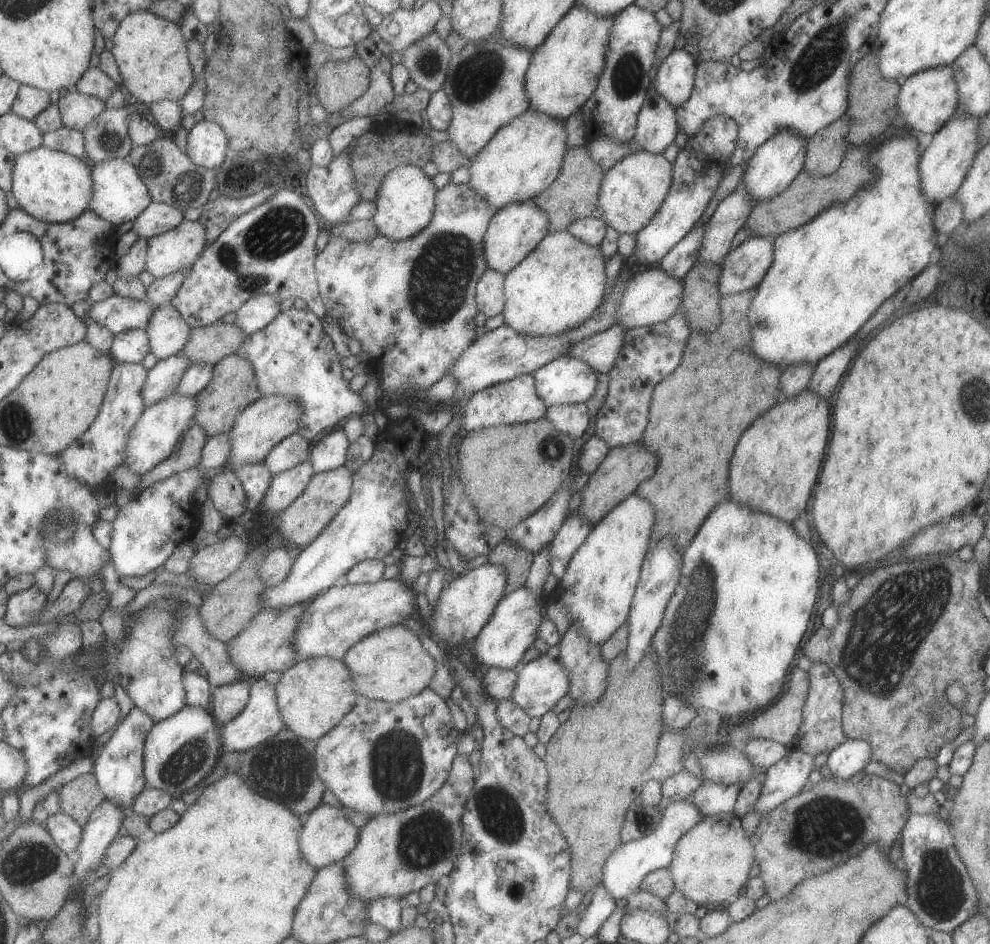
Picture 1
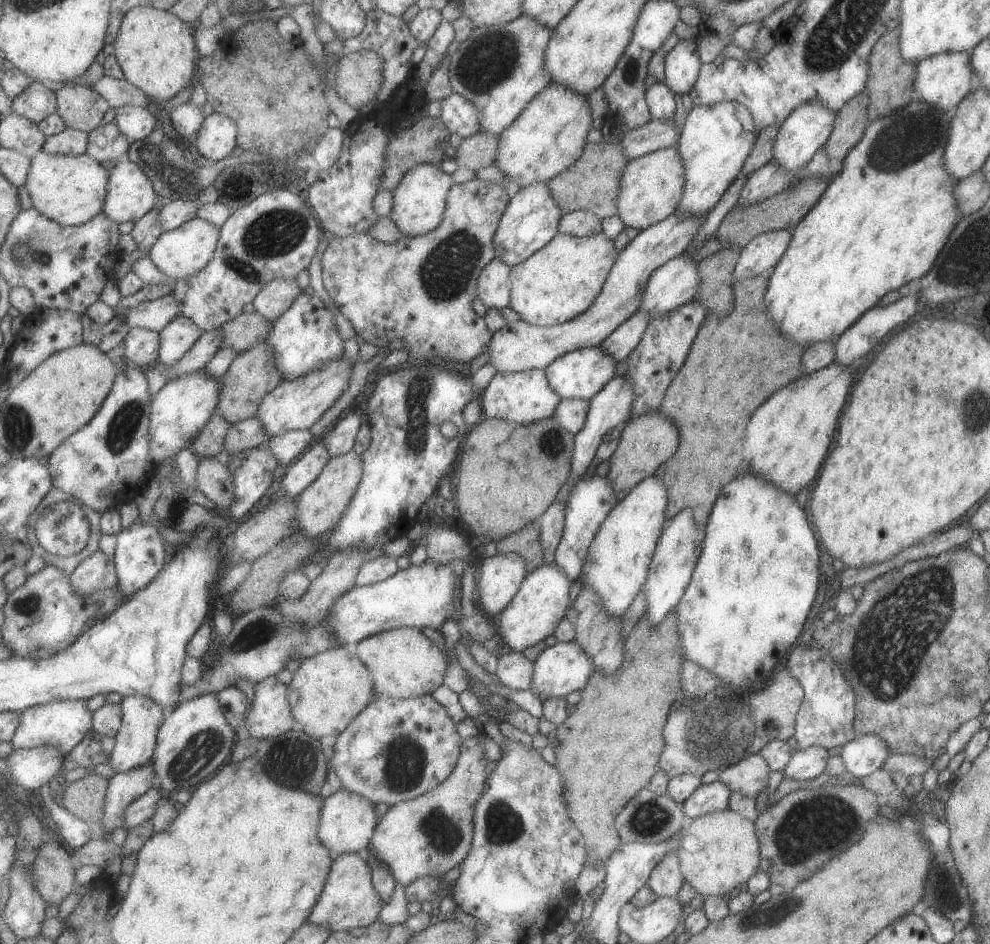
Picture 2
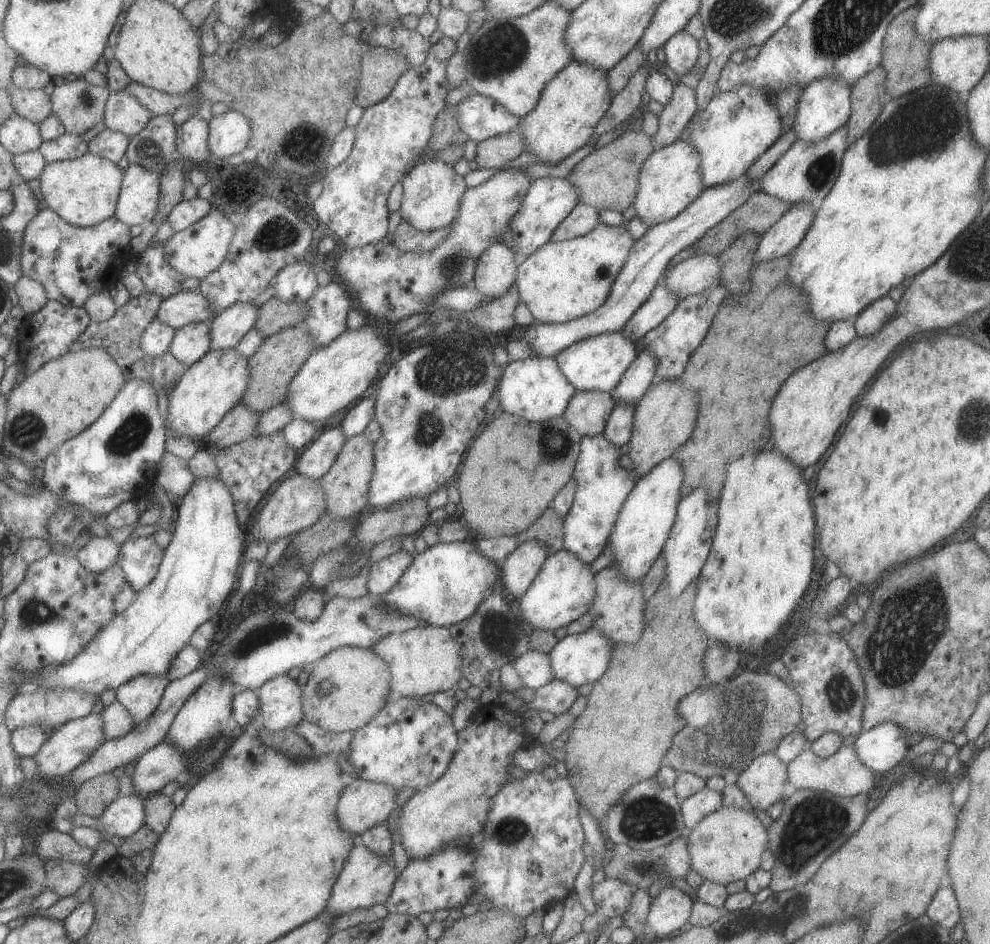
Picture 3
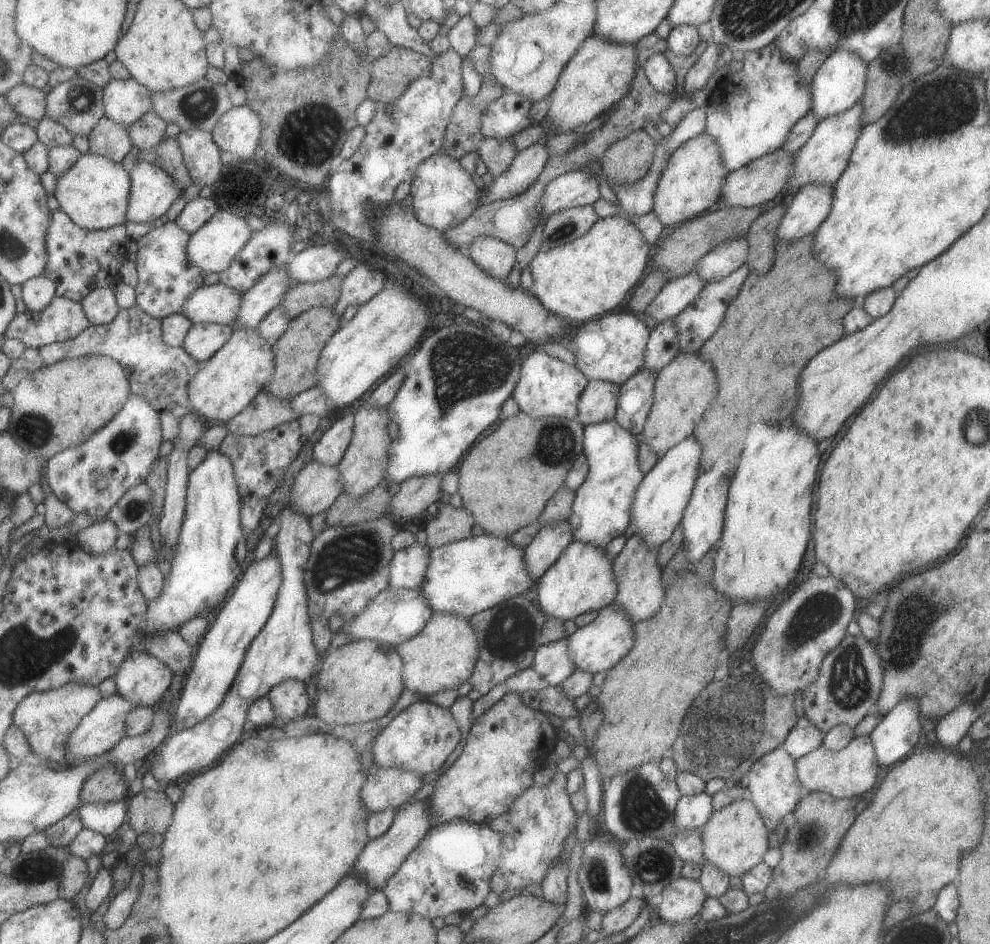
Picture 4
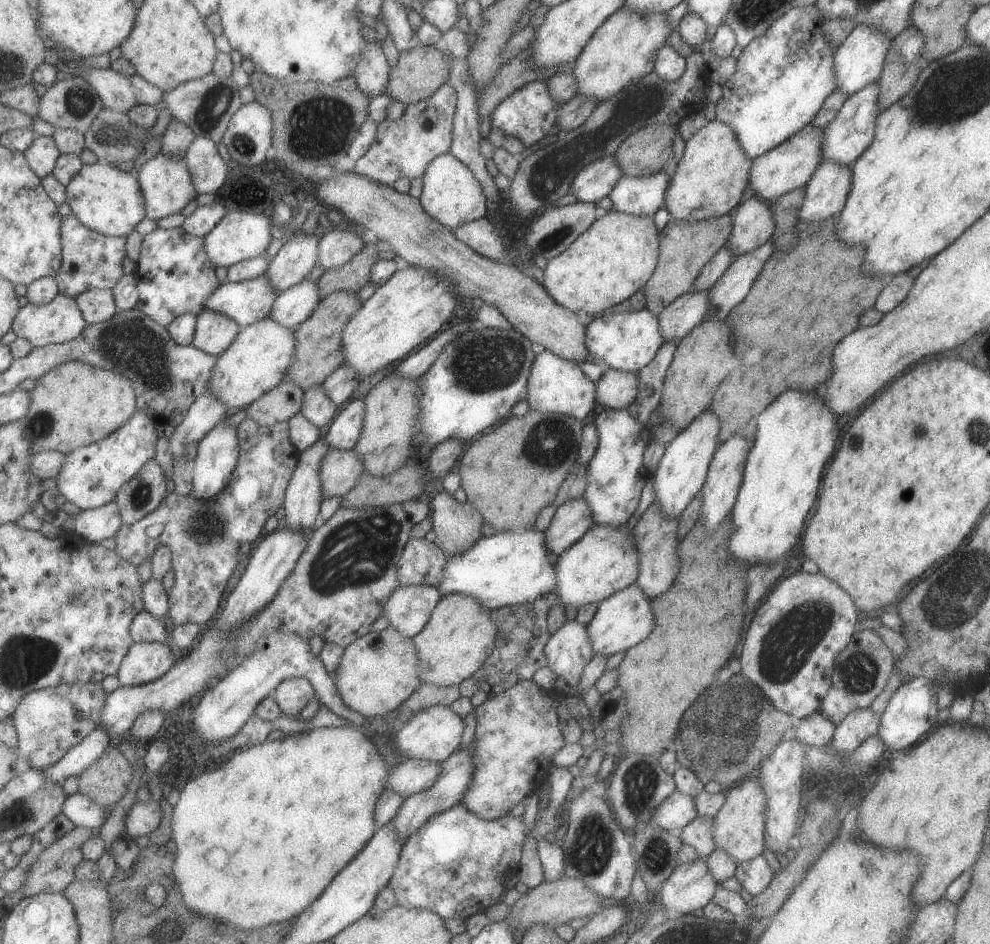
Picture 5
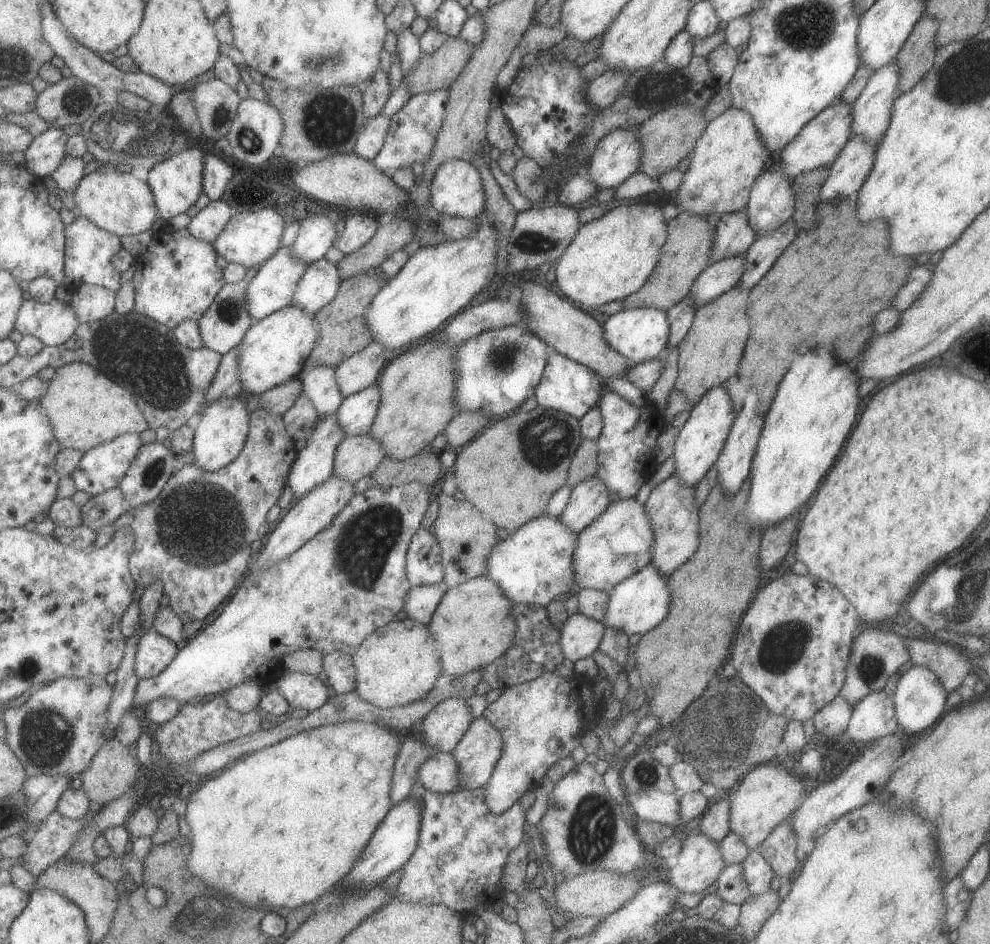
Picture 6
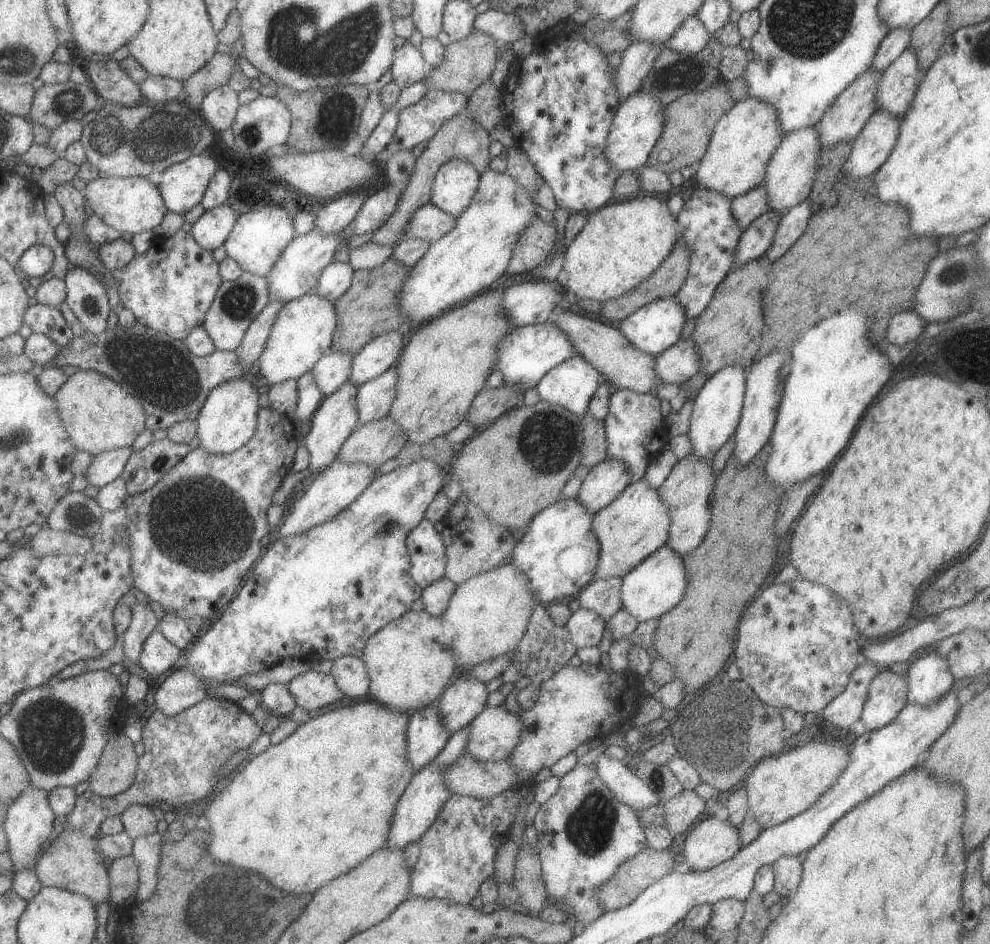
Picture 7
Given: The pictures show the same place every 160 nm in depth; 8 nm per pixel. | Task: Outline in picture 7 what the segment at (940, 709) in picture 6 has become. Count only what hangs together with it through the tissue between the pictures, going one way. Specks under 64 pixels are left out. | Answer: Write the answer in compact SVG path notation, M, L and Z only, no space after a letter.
M935 651L917 658L906 669L908 682L906 704L927 706L939 695L952 688L952 677L948 662Z

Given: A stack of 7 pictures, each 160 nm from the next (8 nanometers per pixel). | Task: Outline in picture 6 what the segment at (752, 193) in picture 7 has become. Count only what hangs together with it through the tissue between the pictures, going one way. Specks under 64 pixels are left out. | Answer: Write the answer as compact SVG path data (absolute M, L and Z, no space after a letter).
M744 208L721 214L714 230L713 248L710 248L711 262L745 252L757 237L752 232Z

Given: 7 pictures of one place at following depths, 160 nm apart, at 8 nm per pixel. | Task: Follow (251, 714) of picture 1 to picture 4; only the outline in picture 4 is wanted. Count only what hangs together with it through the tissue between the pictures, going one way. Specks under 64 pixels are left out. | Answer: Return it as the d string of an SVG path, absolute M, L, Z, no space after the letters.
M289 679L274 686L268 697L274 704L278 725L296 721L309 714L313 708L307 694L307 684L297 679Z

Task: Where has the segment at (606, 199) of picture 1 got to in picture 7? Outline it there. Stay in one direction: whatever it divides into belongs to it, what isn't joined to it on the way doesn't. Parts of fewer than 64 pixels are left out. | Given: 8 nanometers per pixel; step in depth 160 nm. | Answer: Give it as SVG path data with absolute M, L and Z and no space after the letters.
M748 97L737 101L713 127L708 147L694 174L700 187L734 199L761 185L768 160L781 142L782 131L776 108L763 99Z

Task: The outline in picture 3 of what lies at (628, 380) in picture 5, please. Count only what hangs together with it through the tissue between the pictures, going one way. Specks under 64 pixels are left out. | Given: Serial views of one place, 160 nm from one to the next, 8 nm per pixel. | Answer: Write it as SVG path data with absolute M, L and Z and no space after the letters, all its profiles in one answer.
M575 391L561 417L580 436L602 432L614 407L611 394L601 391Z

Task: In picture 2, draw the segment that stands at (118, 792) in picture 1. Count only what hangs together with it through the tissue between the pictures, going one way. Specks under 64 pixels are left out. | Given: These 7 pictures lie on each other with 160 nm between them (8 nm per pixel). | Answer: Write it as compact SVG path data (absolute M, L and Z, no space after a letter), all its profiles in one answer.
M141 694L123 697L121 707L124 713L123 725L117 734L116 745L110 753L111 760L109 760L109 766L115 774L135 770L154 760L159 730L168 713L168 710L164 709L161 704L157 704L153 698L147 698Z

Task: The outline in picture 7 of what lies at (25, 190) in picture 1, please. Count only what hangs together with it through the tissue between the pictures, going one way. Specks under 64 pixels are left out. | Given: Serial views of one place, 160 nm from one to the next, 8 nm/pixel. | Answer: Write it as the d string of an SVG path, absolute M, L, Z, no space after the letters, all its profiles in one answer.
M93 177L84 190L87 205L107 224L132 235L157 228L169 212L158 184L148 177Z

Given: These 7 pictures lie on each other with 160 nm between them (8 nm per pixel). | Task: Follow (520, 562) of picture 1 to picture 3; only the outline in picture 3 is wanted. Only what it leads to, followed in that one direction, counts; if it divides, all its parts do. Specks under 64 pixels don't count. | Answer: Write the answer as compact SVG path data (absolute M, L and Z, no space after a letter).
M551 504L523 532L516 535L518 544L533 539L542 542L553 554L563 549L562 518Z

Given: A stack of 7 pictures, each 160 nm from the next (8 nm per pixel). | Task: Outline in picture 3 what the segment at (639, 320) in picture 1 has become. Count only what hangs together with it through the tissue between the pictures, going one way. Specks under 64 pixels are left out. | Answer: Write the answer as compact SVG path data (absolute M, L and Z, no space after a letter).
M695 254L665 272L661 282L681 300L717 286L721 272L722 264L718 255Z

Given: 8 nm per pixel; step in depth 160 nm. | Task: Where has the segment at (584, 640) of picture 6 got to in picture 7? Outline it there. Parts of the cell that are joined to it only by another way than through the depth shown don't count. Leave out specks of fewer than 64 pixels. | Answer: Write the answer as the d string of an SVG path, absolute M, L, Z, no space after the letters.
M579 607L567 619L569 638L576 648L596 646L601 640L605 621L592 610Z

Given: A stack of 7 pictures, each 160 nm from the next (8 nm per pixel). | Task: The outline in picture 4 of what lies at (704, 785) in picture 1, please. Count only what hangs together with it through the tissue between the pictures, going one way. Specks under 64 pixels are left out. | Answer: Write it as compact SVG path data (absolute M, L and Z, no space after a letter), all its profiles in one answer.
M703 791L694 795L680 795L673 809L677 829L699 829L712 813L711 797Z

